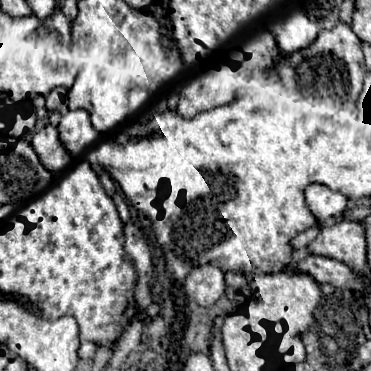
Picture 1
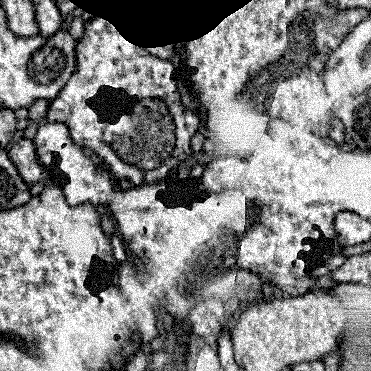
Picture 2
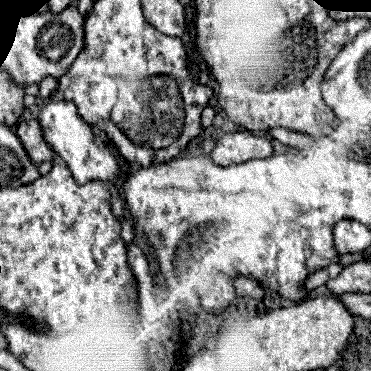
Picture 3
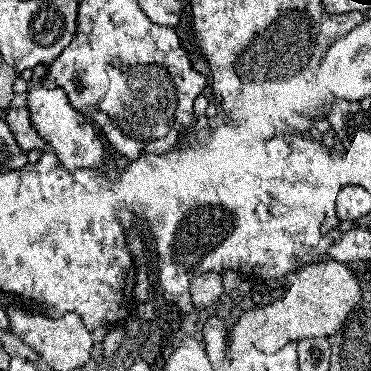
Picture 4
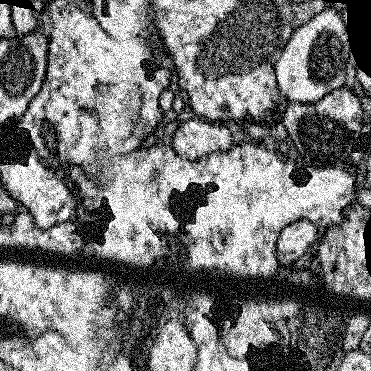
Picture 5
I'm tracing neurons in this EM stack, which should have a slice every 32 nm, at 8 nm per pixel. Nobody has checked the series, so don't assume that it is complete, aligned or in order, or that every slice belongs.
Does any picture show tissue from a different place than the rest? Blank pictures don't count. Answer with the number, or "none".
none

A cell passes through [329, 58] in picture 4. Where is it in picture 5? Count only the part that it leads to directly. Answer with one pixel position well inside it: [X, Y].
[317, 59]

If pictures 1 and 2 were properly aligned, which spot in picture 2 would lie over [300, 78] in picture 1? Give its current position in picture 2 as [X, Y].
[360, 118]

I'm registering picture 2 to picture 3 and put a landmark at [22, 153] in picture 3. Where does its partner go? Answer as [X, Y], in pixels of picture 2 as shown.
[14, 175]

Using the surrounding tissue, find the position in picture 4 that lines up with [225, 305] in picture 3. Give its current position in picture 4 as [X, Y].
[214, 298]

